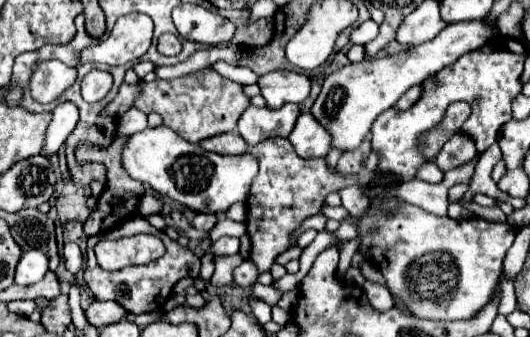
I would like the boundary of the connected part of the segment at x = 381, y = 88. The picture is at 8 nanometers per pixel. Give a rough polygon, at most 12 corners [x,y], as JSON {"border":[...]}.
{"border":[[448,24],[394,56],[324,80],[310,112],[332,148],[356,150],[408,88],[500,36]]}

